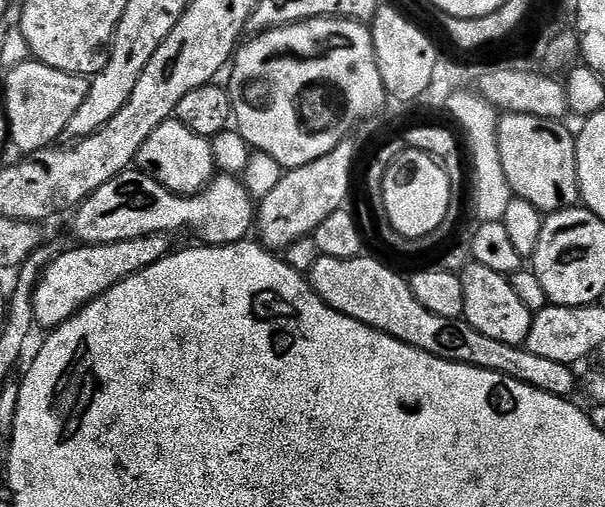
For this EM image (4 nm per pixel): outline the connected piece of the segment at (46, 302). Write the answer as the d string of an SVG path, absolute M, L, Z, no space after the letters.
M152 234L146 238L132 238L102 246L74 245L43 271L34 290L34 323L38 327L56 328L68 318L74 318L88 302L103 296L123 279L146 270L151 264L163 260L174 249L174 239L167 234Z

